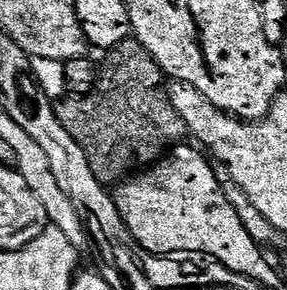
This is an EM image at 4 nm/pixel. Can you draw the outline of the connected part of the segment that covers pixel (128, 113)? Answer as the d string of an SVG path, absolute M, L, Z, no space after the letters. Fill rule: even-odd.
M131 45L122 51L123 59L111 87L109 82L102 92L64 96L55 102L57 120L81 144L93 172L105 184L122 183L136 172L156 165L188 137L187 125L173 104L169 79L159 62L143 46Z

